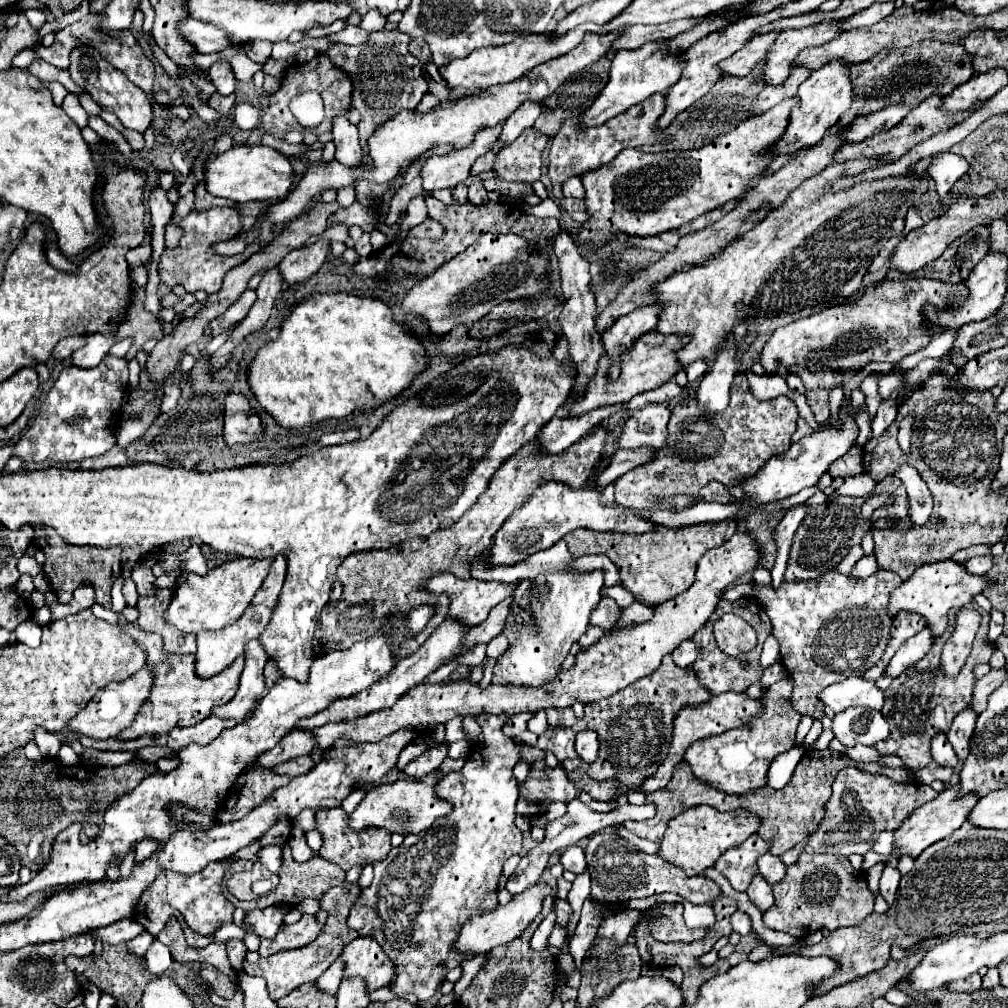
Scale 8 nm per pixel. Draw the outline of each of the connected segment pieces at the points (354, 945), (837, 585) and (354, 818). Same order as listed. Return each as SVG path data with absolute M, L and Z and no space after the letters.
M370 936L352 940L340 958L346 962L344 978L360 976L368 982L370 990L384 988L396 978L396 964L392 964L388 954Z
M832 570L816 580L782 582L778 590L752 582L754 596L772 620L772 634L780 644L780 662L794 682L790 704L798 714L824 718L824 704L820 704L818 694L834 682L860 676L864 668L880 660L892 624L886 616L888 596L900 584L900 576L890 570L878 570L870 578L844 576Z
M438 772L428 774L424 780L398 780L394 784L380 784L372 788L364 800L358 804L358 808L348 816L348 826L356 832L364 828L384 828L390 834L418 834L424 828L432 824L432 820L452 812L452 806L436 796L436 784L438 784Z

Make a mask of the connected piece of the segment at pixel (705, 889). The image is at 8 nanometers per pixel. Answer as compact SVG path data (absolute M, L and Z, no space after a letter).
M602 832L590 836L586 846L586 862L588 872L592 876L592 896L598 902L626 902L632 898L646 898L652 894L676 892L692 904L710 904L716 896L722 894L710 878L688 878L680 868L676 870L670 864L664 864L654 854L644 854L642 850L638 850L628 840L616 834Z

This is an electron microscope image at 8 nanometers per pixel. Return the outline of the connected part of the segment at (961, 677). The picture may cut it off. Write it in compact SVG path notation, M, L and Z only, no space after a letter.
M982 612L982 626L976 634L972 652L956 678L952 678L952 680L944 678L944 676L940 676L940 672L938 672L938 676L932 678L932 668L924 670L926 664L922 658L918 664L908 668L908 672L904 672L904 676L898 676L896 680L892 680L892 686L888 688L886 700L882 706L882 716L890 724L890 734L882 742L882 754L894 754L894 756L902 758L910 770L922 768L928 762L932 762L930 740L938 732L948 732L954 716L960 710L964 710L964 706L970 704L972 690L974 690L972 670L976 664L988 662L994 652L994 644L988 640L988 620L990 620L990 616L986 612Z

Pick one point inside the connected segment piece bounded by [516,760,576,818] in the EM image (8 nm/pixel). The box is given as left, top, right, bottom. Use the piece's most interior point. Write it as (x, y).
(544, 785)

